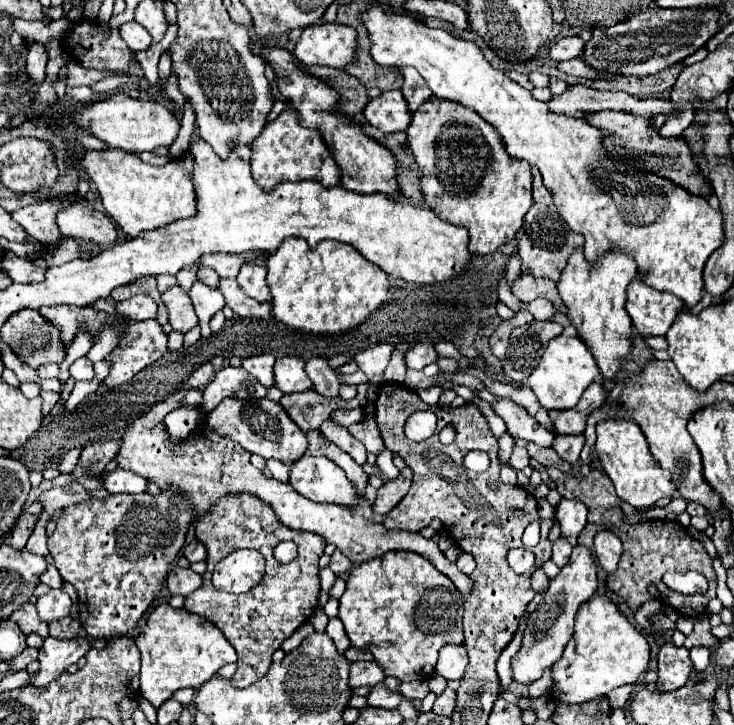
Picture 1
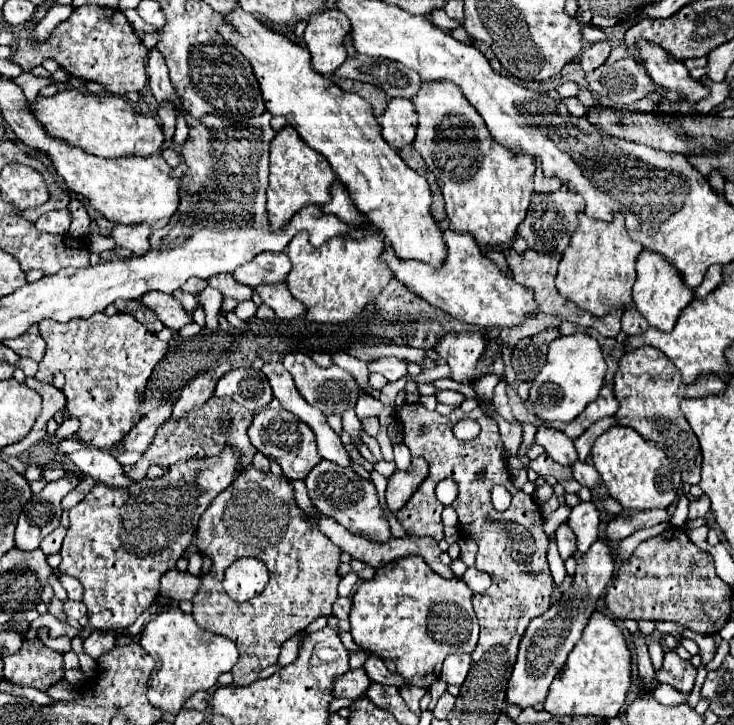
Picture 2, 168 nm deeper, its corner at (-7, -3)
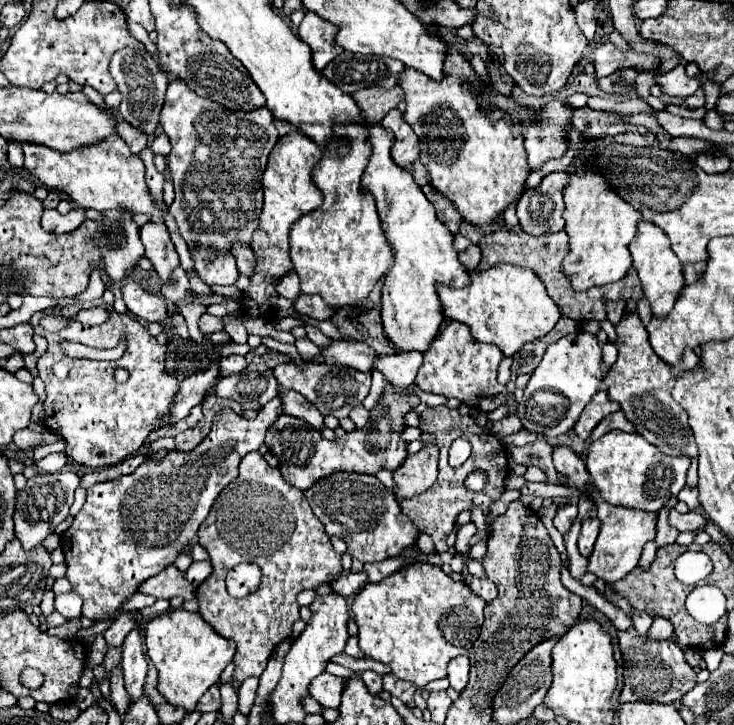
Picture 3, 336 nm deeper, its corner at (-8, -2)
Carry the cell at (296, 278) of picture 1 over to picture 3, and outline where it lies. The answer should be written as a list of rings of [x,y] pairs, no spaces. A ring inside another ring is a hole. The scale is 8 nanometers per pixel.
[[[337,128],[335,136],[351,140],[349,154],[339,158],[331,146],[325,150],[323,160],[313,172],[315,184],[325,196],[323,204],[335,204],[335,214],[313,210],[301,216],[291,228],[289,242],[293,268],[301,280],[301,292],[319,294],[331,308],[343,308],[367,298],[377,280],[381,280],[393,266],[395,252],[381,228],[373,198],[369,194],[361,194],[361,174],[371,156],[371,148],[365,142],[365,128]]]

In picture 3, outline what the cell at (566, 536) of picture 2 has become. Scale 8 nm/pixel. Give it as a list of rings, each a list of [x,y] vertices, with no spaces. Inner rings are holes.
[[[565,506],[565,508],[561,508],[561,510],[557,512],[553,524],[555,524],[555,528],[557,528],[561,534],[567,534],[575,518],[577,518],[577,506]]]

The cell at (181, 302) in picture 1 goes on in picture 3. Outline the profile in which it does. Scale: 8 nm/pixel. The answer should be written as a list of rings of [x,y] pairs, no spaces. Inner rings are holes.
[[[131,280],[121,286],[121,292],[123,292],[123,300],[125,300],[127,308],[137,318],[143,318],[147,322],[163,322],[169,316],[163,296],[145,292],[139,284],[135,284]]]

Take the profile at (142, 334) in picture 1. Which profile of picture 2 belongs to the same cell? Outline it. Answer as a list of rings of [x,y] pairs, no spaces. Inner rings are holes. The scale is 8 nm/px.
[[[94,313],[90,319],[76,319],[68,323],[40,321],[38,333],[46,341],[46,355],[40,361],[36,379],[40,383],[52,383],[54,373],[60,371],[64,375],[66,383],[62,387],[62,393],[66,397],[66,411],[70,413],[70,417],[76,417],[80,421],[80,429],[76,437],[86,445],[106,449],[106,451],[120,445],[128,435],[128,431],[142,417],[140,403],[144,401],[146,383],[154,367],[164,359],[168,345],[126,313],[116,313],[112,317],[108,317],[106,313]]]

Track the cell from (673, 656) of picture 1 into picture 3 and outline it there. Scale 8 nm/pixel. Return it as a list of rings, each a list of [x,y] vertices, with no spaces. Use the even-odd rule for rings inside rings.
[[[635,628],[627,632],[619,632],[619,648],[623,654],[623,676],[625,686],[619,696],[619,702],[663,702],[671,704],[687,694],[697,684],[695,670],[685,662],[683,650],[675,640],[651,640],[641,638]]]

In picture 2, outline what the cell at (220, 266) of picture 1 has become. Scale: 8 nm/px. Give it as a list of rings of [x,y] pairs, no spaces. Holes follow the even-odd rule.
[[[260,253],[246,265],[234,271],[236,281],[254,287],[286,283],[286,273],[290,273],[292,265],[286,253]]]

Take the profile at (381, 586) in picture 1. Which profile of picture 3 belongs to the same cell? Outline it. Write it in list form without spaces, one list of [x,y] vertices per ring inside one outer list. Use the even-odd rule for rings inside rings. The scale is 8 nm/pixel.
[[[423,562],[405,566],[377,584],[365,584],[363,590],[355,596],[355,602],[351,606],[353,618],[359,626],[357,636],[363,654],[367,658],[387,664],[397,678],[415,682],[417,688],[423,688],[425,684],[437,678],[445,678],[447,662],[459,654],[469,652],[483,624],[483,608],[485,602],[479,596],[473,596],[471,588],[465,582],[457,582],[449,574],[445,574],[439,566]]]

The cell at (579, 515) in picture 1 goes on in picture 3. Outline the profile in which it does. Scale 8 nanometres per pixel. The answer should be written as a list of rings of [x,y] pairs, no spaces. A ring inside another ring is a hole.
[[[599,518],[583,520],[583,528],[581,528],[581,534],[579,534],[579,552],[583,556],[591,554],[593,544],[597,540],[597,534],[599,534]]]

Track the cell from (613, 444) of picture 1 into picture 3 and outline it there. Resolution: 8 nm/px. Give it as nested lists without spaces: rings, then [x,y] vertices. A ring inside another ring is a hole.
[[[611,430],[589,446],[585,464],[605,502],[643,512],[659,512],[669,502],[669,498],[677,496],[685,486],[689,458],[667,456],[637,432]]]

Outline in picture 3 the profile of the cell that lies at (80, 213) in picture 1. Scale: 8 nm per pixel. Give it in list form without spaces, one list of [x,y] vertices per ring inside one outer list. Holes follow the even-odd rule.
[[[147,222],[139,228],[139,236],[141,242],[145,246],[145,256],[151,260],[151,264],[155,266],[161,284],[169,286],[175,284],[173,282],[173,270],[179,266],[179,256],[175,252],[175,246],[169,238],[169,230],[165,224],[155,224],[155,222]]]

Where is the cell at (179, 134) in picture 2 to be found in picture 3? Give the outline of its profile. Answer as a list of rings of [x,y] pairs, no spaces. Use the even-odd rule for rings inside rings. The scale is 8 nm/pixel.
[[[111,134],[107,140],[95,146],[79,148],[73,152],[57,152],[45,148],[43,144],[23,144],[25,168],[33,172],[47,188],[63,190],[69,194],[77,208],[93,208],[97,212],[107,210],[125,210],[125,212],[143,212],[149,214],[153,222],[165,222],[163,210],[159,210],[145,184],[145,164],[139,156],[131,154],[129,146],[121,136]]]

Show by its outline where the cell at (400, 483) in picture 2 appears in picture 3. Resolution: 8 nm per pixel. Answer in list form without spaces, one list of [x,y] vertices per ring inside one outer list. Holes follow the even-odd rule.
[[[423,446],[417,454],[407,456],[401,468],[393,470],[393,480],[395,480],[393,494],[399,502],[421,494],[435,484],[439,474],[437,456],[439,450],[435,446]]]

